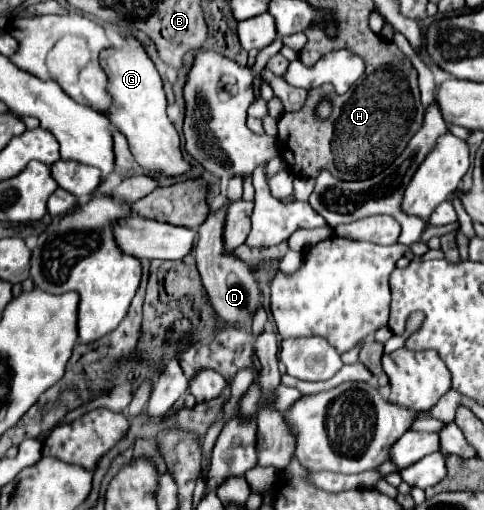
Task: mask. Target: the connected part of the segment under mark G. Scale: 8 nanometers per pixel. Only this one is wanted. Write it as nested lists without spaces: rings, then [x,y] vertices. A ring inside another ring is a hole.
[[[128,35],[124,37],[124,45],[102,49],[100,67],[108,77],[106,91],[112,99],[110,107],[106,109],[106,117],[128,139],[136,163],[156,175],[184,175],[190,165],[182,157],[178,131],[166,117],[166,95],[162,89],[162,79],[144,45]]]

